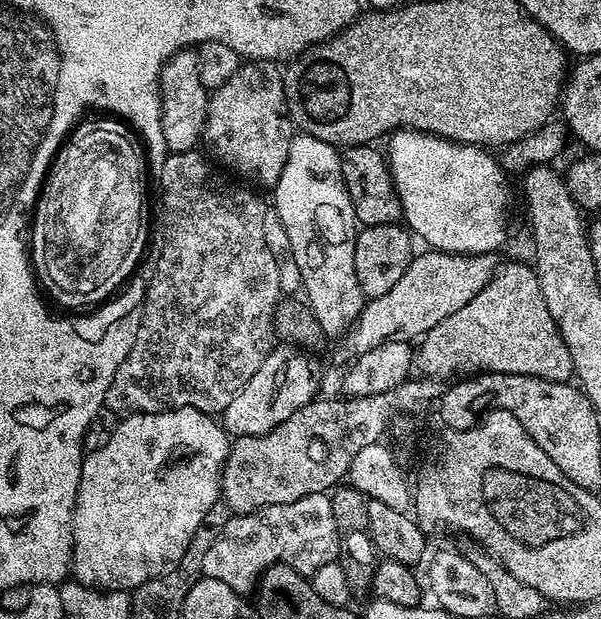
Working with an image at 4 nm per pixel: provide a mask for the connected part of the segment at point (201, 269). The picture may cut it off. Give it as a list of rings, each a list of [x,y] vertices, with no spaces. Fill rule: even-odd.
[[[198,150],[171,152],[171,158],[172,160],[168,161],[164,167],[165,198],[162,201],[162,218],[159,221],[161,225],[168,224],[168,233],[164,238],[162,237],[159,255],[156,257],[153,268],[153,278],[145,290],[140,314],[140,329],[134,338],[134,346],[130,350],[126,362],[122,362],[122,366],[118,366],[118,374],[114,374],[114,382],[110,382],[110,390],[106,390],[106,398],[104,399],[104,407],[114,410],[118,414],[167,412],[170,408],[193,408],[209,414],[223,413],[224,408],[230,406],[230,402],[234,402],[234,394],[238,394],[238,390],[242,390],[242,386],[246,386],[246,382],[250,382],[250,378],[254,378],[254,374],[262,366],[262,362],[266,361],[274,347],[274,341],[272,341],[272,338],[274,339],[273,317],[278,311],[282,293],[278,278],[280,265],[275,265],[272,262],[272,257],[275,254],[270,250],[270,246],[266,246],[266,234],[262,230],[266,205],[260,201],[262,199],[257,193],[243,192],[221,183],[220,178],[216,177],[211,169],[207,169],[204,161],[200,160]]]

